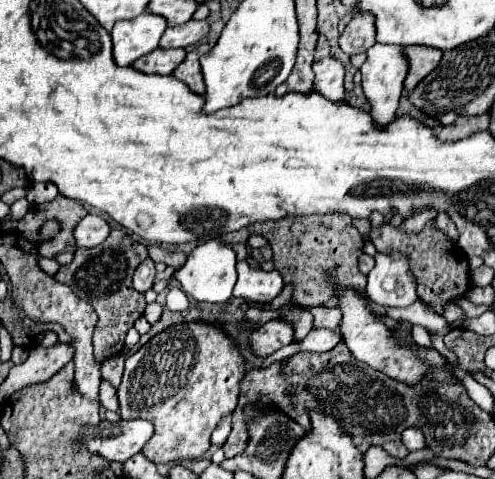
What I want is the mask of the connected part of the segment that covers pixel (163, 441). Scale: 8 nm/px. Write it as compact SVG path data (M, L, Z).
M181 323L155 335L135 355L125 361L123 381L117 387L121 419L147 419L153 423L153 439L141 449L143 455L157 463L173 463L183 459L203 457L211 447L211 433L219 419L233 413L237 407L241 379L245 375L245 361L237 351L235 341L223 329L207 323Z

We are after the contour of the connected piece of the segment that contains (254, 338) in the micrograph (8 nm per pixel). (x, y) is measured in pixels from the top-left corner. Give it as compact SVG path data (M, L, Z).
M275 319L257 327L251 333L249 349L255 357L267 357L277 349L289 345L291 341L293 341L293 327L283 319Z

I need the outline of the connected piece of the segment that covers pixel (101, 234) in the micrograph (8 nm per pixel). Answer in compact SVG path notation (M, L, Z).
M89 213L73 229L75 245L77 247L95 247L95 245L101 245L107 239L109 231L111 229L109 229L109 225L107 225L107 221L103 217Z

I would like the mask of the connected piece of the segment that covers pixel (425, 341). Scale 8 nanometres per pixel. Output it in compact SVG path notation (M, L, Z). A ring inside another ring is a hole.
M413 326L411 328L411 335L412 335L413 340L419 346L433 348L432 342L429 339L430 336L425 328L421 327L421 326Z

